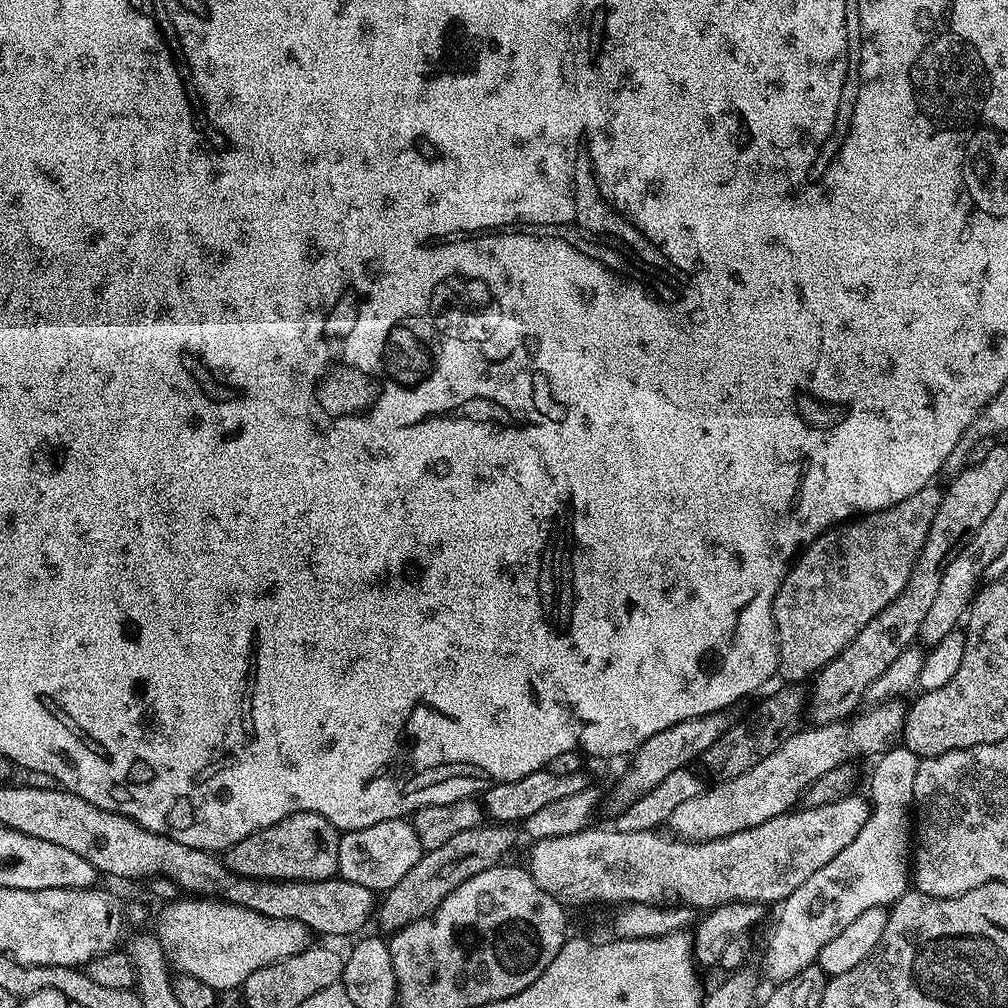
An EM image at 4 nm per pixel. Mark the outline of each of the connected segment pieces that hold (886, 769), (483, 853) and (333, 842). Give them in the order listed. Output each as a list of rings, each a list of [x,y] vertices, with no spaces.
[[[893,746],[879,757],[880,760],[872,768],[872,796],[870,795],[870,811],[866,824],[858,830],[858,836],[842,854],[830,858],[818,874],[806,878],[794,894],[783,901],[780,917],[772,928],[772,937],[768,940],[768,949],[764,952],[764,972],[772,982],[794,978],[802,970],[813,967],[820,956],[822,946],[830,942],[830,938],[842,934],[858,914],[871,908],[891,906],[909,891],[910,888],[910,809],[913,807],[914,778],[918,774],[921,757],[915,756],[910,749]]]
[[[485,822],[474,830],[462,830],[462,834],[454,834],[438,850],[424,852],[414,866],[393,888],[383,893],[374,913],[375,923],[380,923],[379,931],[391,934],[410,926],[420,920],[444,901],[462,882],[466,882],[474,874],[482,874],[482,870],[490,870],[494,866],[505,863],[508,851],[522,840],[522,832],[515,824],[497,824]]]
[[[295,812],[230,846],[222,856],[234,874],[251,880],[331,880],[338,873],[341,833],[313,812]]]

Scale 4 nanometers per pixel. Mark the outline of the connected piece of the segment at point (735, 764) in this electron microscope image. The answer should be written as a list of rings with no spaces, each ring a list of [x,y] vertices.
[[[792,682],[787,686],[780,686],[773,696],[764,700],[760,713],[756,716],[756,725],[752,728],[752,744],[756,748],[748,748],[748,728],[744,724],[733,723],[724,731],[722,738],[710,746],[702,757],[702,764],[708,767],[712,776],[717,776],[717,781],[733,780],[746,770],[750,770],[767,753],[773,752],[784,740],[788,740],[794,733],[801,731],[800,719],[806,716],[806,688],[803,683]]]

